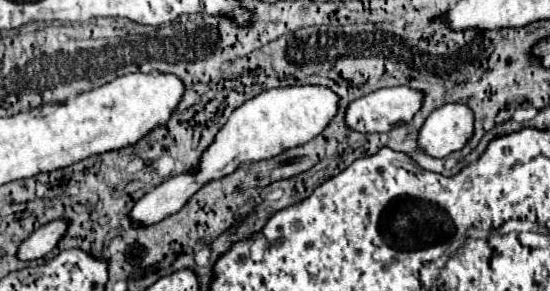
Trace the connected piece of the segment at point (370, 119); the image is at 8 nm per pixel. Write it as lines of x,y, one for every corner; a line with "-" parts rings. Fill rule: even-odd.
395,86
395,88
381,88
377,92
371,92
369,96
363,96
349,104
345,114
345,124
355,132
389,132
401,124
407,124
413,120
413,116
423,106
423,92
409,88
409,86

